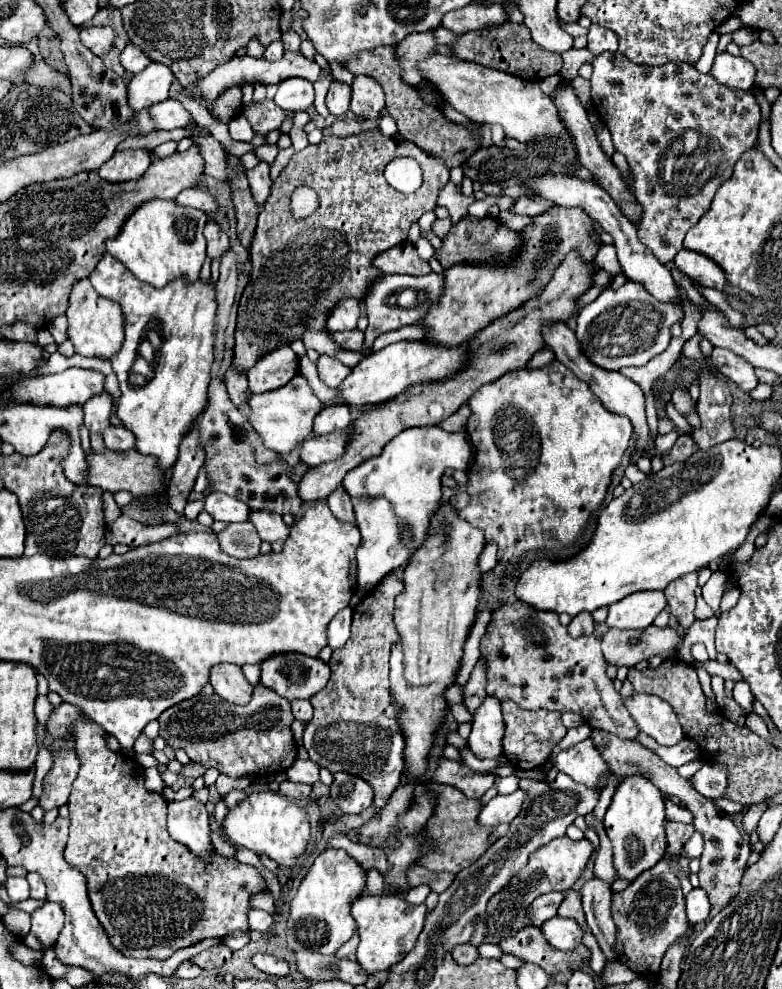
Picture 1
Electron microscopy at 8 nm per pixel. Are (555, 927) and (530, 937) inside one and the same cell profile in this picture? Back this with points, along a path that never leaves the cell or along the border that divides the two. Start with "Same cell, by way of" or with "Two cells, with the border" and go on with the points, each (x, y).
Two cells, with the border (540, 927), (541, 933), (544, 933), (545, 941), (548, 941), (548, 944), (553, 946), (553, 949), (574, 951), (583, 943)

